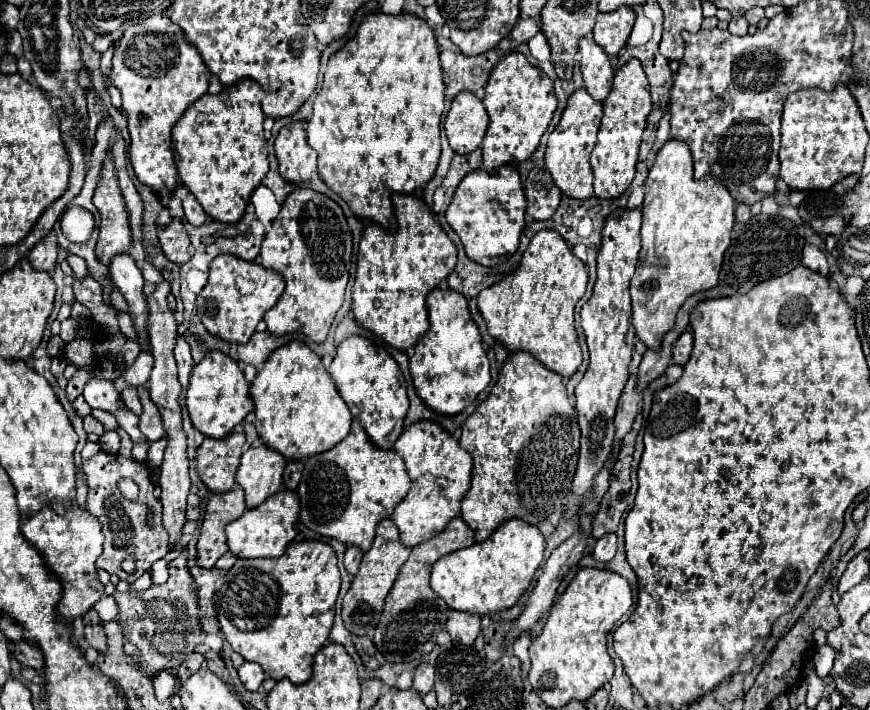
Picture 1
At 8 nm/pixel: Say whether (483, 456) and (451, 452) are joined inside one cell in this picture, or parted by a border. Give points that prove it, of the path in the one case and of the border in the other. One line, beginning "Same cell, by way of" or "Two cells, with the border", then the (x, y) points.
Two cells, with the border (459, 441), (459, 445), (464, 450), (466, 450), (466, 452), (469, 452), (473, 458), (470, 489), (466, 492), (464, 498), (462, 498), (461, 515)

